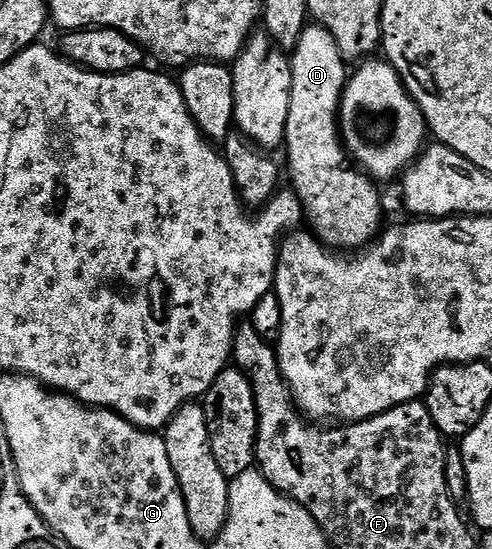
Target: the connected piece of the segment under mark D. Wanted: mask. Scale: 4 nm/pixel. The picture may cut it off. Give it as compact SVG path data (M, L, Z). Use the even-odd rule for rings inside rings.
M316 22L310 23L309 27L303 30L301 40L297 47L291 53L291 63L293 66L293 77L291 78L291 110L287 110L287 130L285 131L284 147L289 148L289 168L287 164L287 176L293 179L291 184L292 191L296 192L297 200L301 203L301 210L304 219L309 220L308 227L311 229L314 236L330 250L361 250L366 247L382 231L383 223L381 224L381 196L377 193L378 185L360 167L355 166L348 152L345 151L345 145L341 139L341 125L339 117L341 114L341 99L345 93L347 83L347 61L345 56L339 50L339 46L335 46L335 38L331 38L331 34L323 25Z

